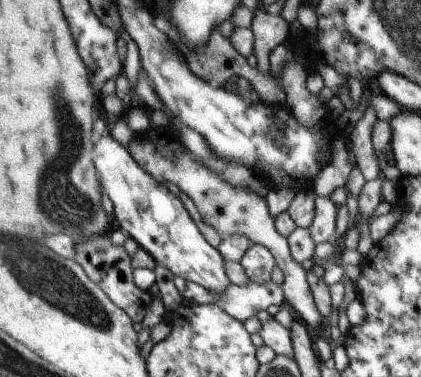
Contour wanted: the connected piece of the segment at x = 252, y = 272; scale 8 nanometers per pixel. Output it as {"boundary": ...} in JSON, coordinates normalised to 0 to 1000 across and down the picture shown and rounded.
{"boundary":[[[596,647],[565,698],[591,745],[613,756],[644,745],[641,719],[653,698],[646,676],[622,650]]]}

